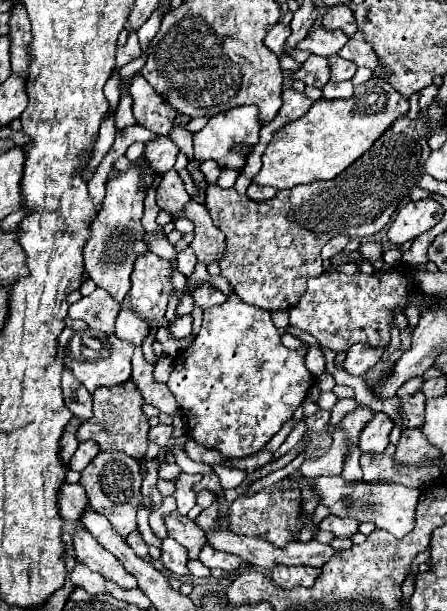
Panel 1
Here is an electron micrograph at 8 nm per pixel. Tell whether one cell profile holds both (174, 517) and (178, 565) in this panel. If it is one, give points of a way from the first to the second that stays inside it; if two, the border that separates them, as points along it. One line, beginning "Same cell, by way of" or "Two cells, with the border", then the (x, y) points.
Two cells, with the border (168, 537), (173, 538), (173, 540), (176, 540), (179, 544), (181, 544), (181, 546), (184, 546), (187, 549), (190, 559)

